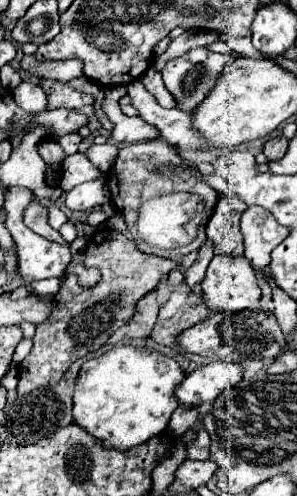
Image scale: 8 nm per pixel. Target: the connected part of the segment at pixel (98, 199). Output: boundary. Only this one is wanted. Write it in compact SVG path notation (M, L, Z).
M104 177L74 187L64 199L66 207L72 211L88 211L104 205L106 201L108 201L108 187L104 187Z

